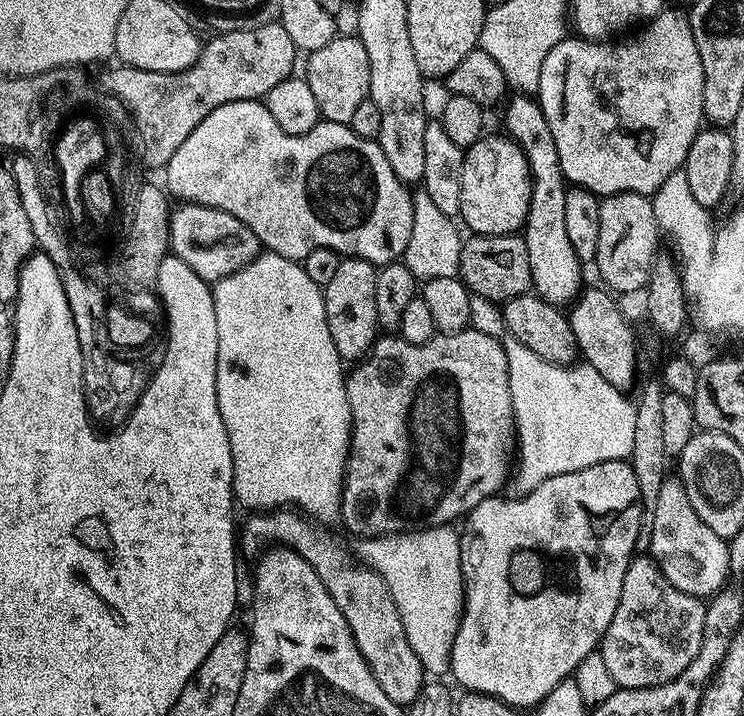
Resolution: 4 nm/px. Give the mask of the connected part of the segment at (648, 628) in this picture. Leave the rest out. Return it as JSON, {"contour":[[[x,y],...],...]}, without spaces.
{"contour":[[[637,555],[633,558],[622,580],[622,590],[616,597],[614,618],[610,618],[610,626],[598,645],[606,670],[610,672],[617,688],[653,688],[682,675],[686,666],[694,662],[702,646],[705,607],[705,601],[701,597],[686,594],[671,584],[652,563],[649,555]]]}

